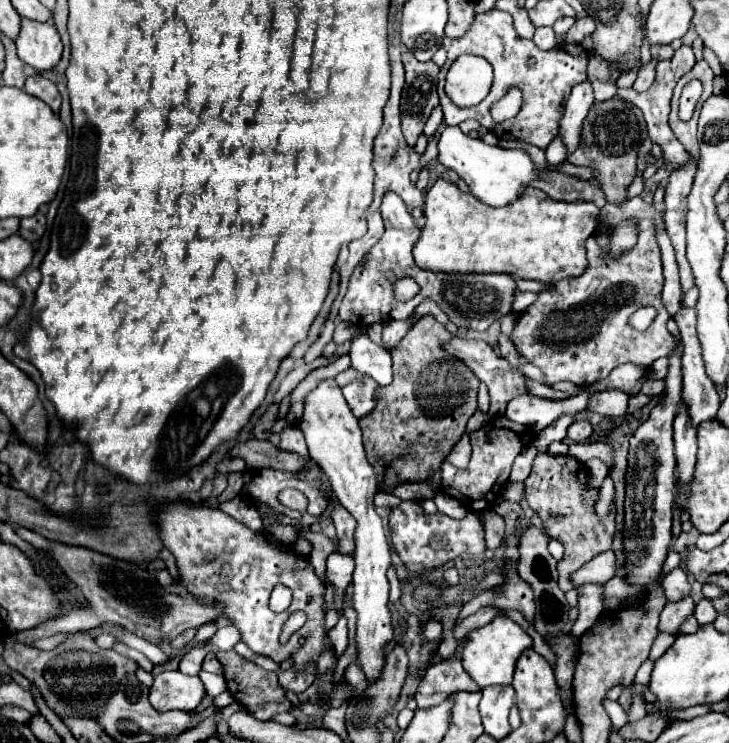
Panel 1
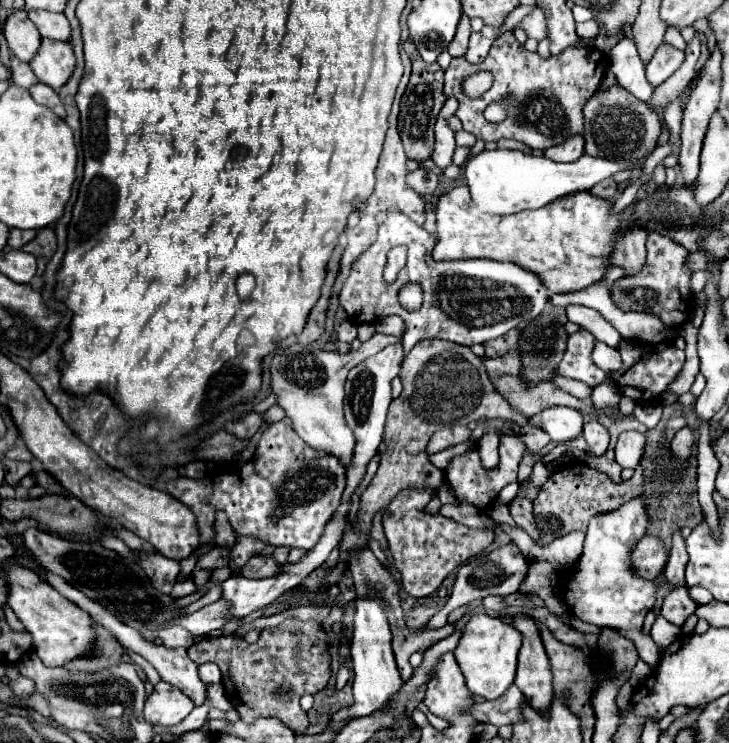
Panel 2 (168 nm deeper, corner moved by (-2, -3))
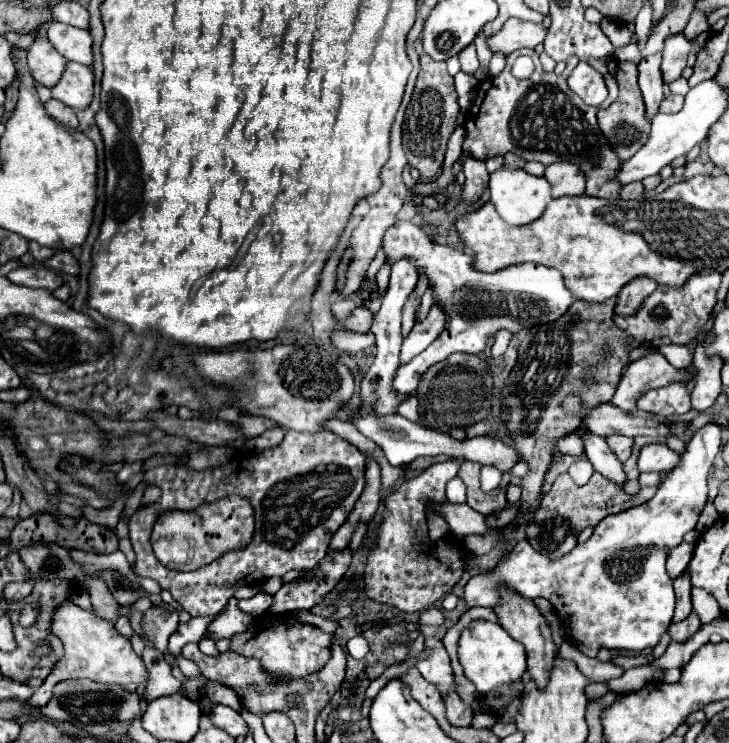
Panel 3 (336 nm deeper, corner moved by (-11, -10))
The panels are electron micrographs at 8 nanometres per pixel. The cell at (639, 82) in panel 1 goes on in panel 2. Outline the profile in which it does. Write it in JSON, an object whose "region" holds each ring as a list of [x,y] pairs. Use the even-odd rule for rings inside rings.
{"region":[[[663,42],[655,50],[651,62],[647,64],[647,80],[649,80],[649,84],[651,86],[663,84],[683,64],[683,60],[685,60],[685,52],[683,50],[677,50],[671,44]]]}

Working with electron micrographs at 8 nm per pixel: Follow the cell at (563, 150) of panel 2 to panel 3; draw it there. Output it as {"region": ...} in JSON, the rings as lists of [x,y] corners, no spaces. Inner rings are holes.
{"region":[[[552,163],[546,167],[544,175],[552,183],[554,197],[564,195],[582,195],[584,193],[584,173],[580,167],[574,167],[574,163]]]}

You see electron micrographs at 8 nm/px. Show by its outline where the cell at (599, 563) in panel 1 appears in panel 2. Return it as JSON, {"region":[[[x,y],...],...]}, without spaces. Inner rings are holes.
{"region":[[[645,536],[637,544],[637,550],[633,554],[635,566],[639,568],[639,574],[645,580],[657,578],[665,570],[667,558],[669,558],[669,554],[667,554],[665,544],[663,544],[663,540],[659,536]]]}

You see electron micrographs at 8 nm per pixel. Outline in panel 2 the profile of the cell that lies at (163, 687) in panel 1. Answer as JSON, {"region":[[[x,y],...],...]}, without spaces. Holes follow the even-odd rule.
{"region":[[[159,682],[153,688],[153,694],[149,694],[145,700],[143,718],[151,726],[173,726],[179,724],[193,708],[193,700],[179,692],[179,688]]]}

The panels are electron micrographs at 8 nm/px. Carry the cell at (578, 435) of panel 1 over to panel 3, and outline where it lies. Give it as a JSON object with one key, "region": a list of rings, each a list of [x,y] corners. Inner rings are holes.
{"region":[[[608,435],[606,437],[606,443],[608,443],[608,447],[612,449],[612,453],[620,461],[626,461],[630,457],[630,449],[632,449],[632,439],[630,437],[624,437],[624,435]]]}

